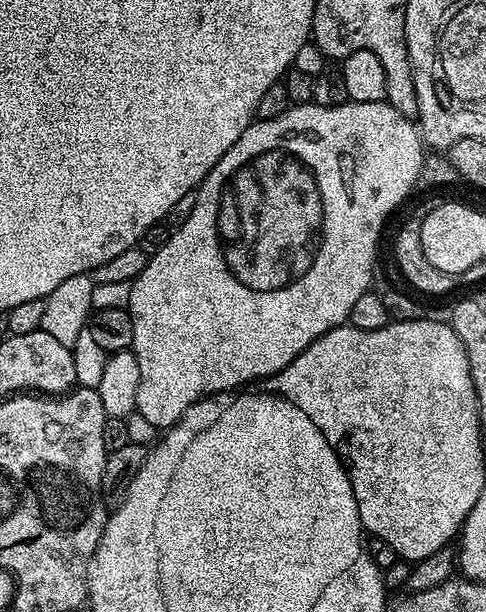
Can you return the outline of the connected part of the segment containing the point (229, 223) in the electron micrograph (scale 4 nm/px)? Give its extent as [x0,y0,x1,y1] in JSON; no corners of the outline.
[126,101,426,427]

